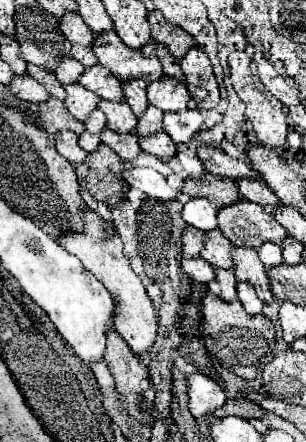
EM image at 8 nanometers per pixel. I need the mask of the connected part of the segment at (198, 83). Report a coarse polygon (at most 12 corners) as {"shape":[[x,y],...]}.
{"shape":[[198,46],[180,64],[188,92],[206,110],[220,102],[212,64]]}

